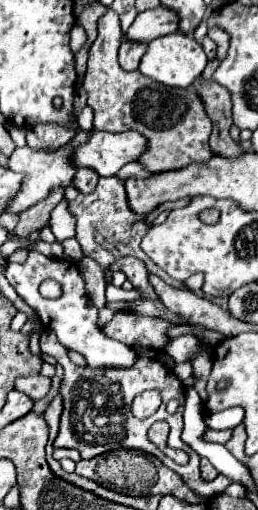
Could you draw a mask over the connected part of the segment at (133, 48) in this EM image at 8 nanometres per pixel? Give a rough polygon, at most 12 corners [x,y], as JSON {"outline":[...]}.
{"outline":[[123,41],[119,65],[135,71],[147,51],[145,43]]}

